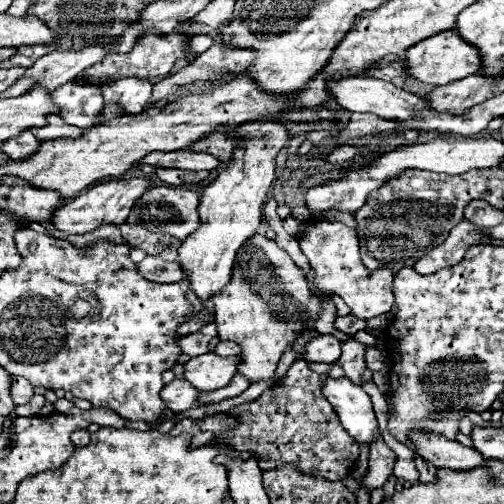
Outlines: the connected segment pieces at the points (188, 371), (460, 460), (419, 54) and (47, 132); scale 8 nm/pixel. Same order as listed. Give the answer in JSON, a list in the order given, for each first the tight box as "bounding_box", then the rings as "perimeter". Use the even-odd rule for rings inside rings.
[{"bounding_box":[185,352,239,392],"perimeter":[[[207,352],[207,354],[191,358],[185,364],[185,378],[189,378],[189,382],[195,388],[213,392],[231,382],[231,378],[237,372],[237,362],[239,358],[233,358],[233,356],[223,358],[213,352]]]},{"bounding_box":[411,432,485,472],"perimeter":[[[413,432],[411,438],[417,446],[415,452],[437,468],[467,472],[485,464],[485,458],[481,458],[475,448],[467,448],[455,440],[445,440],[443,436],[429,432]]]},{"bounding_box":[405,30,481,86],"perimeter":[[[445,30],[441,34],[417,42],[413,48],[407,50],[405,60],[407,60],[409,76],[431,86],[449,84],[453,80],[461,80],[481,70],[481,54],[477,54],[477,48],[469,46],[469,42],[465,42],[455,30]]]},{"bounding_box":[31,124,83,142],"perimeter":[[[49,124],[37,130],[31,130],[41,142],[45,140],[55,140],[55,138],[77,138],[83,134],[81,128],[77,126],[69,126],[69,124]]]}]

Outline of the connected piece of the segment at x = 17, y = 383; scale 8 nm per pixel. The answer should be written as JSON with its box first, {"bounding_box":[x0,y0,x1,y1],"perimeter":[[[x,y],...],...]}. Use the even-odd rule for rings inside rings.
{"bounding_box":[11,378,35,406],"perimeter":[[[13,378],[13,384],[11,384],[11,396],[13,396],[13,402],[17,406],[21,404],[29,404],[31,398],[33,398],[35,390],[33,390],[33,384],[29,384],[25,378]]]}

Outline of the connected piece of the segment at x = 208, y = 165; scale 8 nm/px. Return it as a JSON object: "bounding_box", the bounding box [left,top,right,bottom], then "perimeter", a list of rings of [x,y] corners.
{"bounding_box":[141,150,221,170],"perimeter":[[[177,150],[169,154],[153,152],[145,156],[141,162],[151,164],[151,166],[165,166],[165,168],[181,168],[181,170],[213,170],[221,162],[205,152],[195,152],[195,150]]]}

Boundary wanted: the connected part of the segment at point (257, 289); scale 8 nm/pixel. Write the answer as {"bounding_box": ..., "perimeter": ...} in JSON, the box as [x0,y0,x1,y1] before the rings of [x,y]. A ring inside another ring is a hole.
{"bounding_box":[211,234,321,382],"perimeter":[[[255,234],[245,242],[245,246],[241,246],[235,258],[231,282],[219,294],[215,294],[211,302],[215,306],[217,334],[221,340],[233,340],[241,346],[241,374],[249,382],[271,380],[277,372],[277,364],[283,352],[293,346],[293,342],[303,334],[305,328],[315,326],[321,314],[321,300],[311,294],[303,270],[295,266],[285,250],[281,250],[273,240],[265,238],[263,234]]]}

